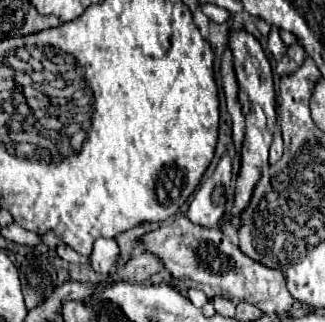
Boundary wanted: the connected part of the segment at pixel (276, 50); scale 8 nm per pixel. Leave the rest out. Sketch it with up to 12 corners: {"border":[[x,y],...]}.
{"border":[[279,30],[269,32],[267,48],[275,60],[287,52]]}

